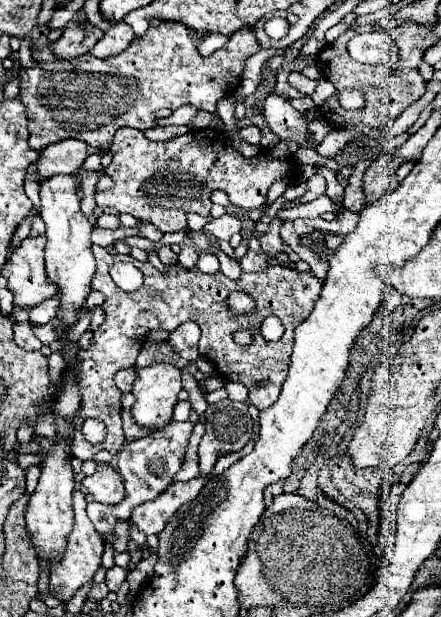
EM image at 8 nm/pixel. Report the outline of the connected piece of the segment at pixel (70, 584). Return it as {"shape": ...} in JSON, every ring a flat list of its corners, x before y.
{"shape":[[73,491,73,529,71,535,67,537,67,551,63,551,63,559,59,559,59,563,55,563,55,567,51,569,51,593,61,599,61,601,69,601,79,587,83,587,87,581,93,579,95,571,101,565,101,555,103,555,103,539,97,535,93,523,89,521,87,513,85,513,85,495,81,491]]}

